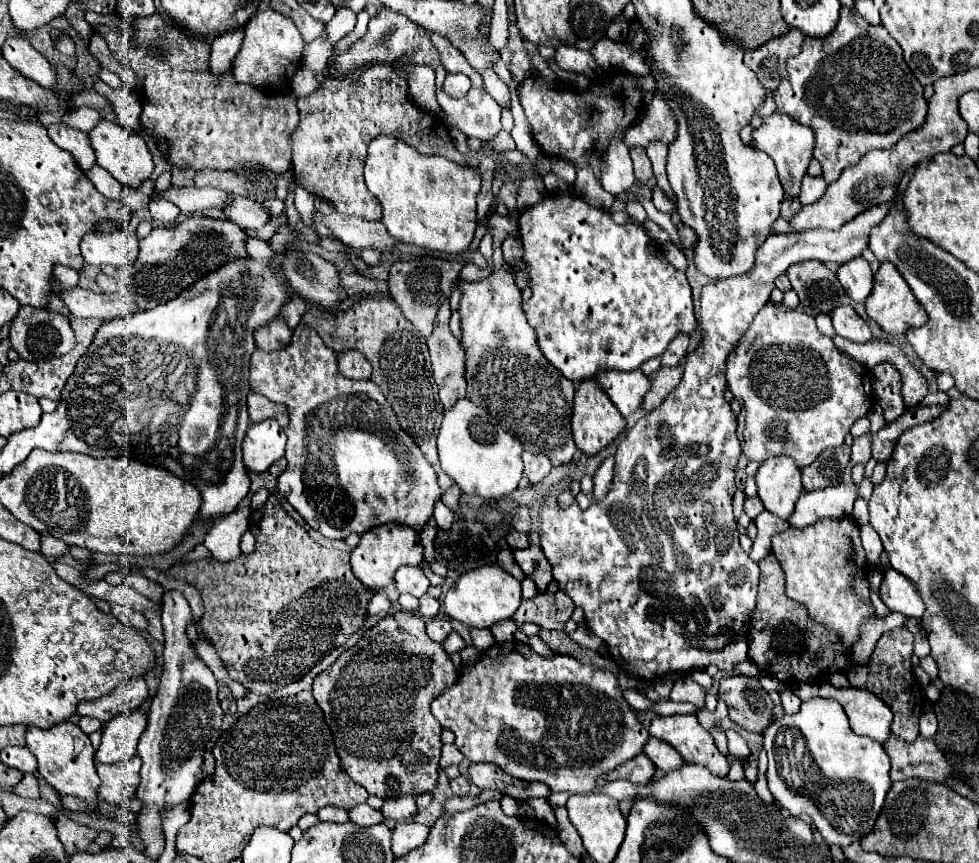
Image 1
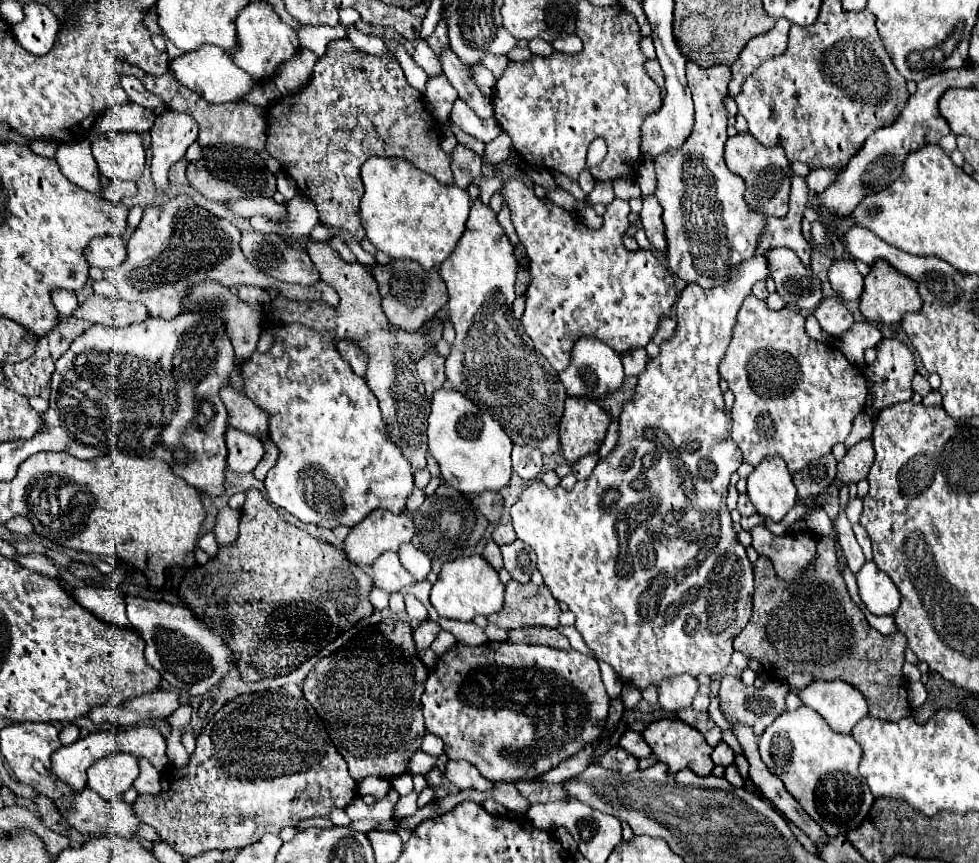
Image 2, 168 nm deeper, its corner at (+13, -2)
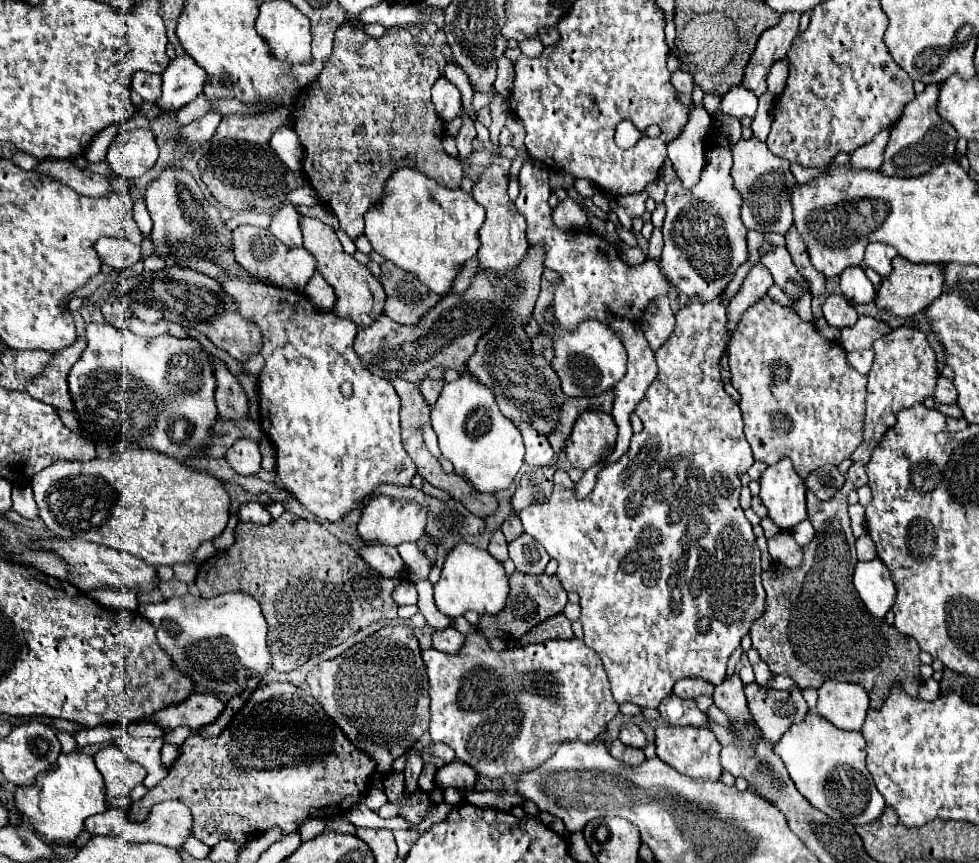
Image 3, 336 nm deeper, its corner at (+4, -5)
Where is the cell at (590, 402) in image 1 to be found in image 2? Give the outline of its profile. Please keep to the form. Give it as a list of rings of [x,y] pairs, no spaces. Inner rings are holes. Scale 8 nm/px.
[[[568,397],[560,421],[560,449],[568,463],[576,463],[588,453],[596,453],[610,425],[610,415],[594,401]]]

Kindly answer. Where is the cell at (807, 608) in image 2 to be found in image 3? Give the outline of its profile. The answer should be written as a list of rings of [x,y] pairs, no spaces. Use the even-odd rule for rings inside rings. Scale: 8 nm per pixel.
[[[853,462],[849,472],[845,474],[843,488],[829,502],[819,502],[815,494],[807,490],[807,512],[809,512],[809,522],[815,528],[815,538],[807,546],[803,546],[801,566],[787,568],[783,564],[773,562],[771,568],[761,574],[763,588],[767,592],[767,604],[765,604],[763,616],[753,622],[749,636],[753,640],[753,646],[759,650],[761,660],[767,662],[769,670],[773,674],[791,676],[791,680],[801,690],[809,686],[819,688],[825,680],[855,682],[855,684],[861,684],[865,692],[869,694],[871,708],[879,708],[881,700],[885,700],[885,694],[889,692],[889,686],[893,682],[901,682],[907,694],[917,696],[917,690],[921,684],[921,674],[919,674],[921,650],[913,638],[899,634],[897,628],[887,624],[885,620],[873,618],[865,610],[857,590],[853,590],[853,584],[851,584],[857,556],[855,556],[855,536],[851,532],[849,512],[847,512],[847,494],[849,490],[859,488],[865,482],[867,482],[865,464]]]

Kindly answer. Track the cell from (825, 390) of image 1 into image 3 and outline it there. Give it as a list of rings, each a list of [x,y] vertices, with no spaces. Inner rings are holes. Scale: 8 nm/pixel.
[[[765,296],[763,300],[755,302],[753,306],[749,306],[745,310],[745,314],[741,316],[739,320],[739,326],[729,342],[729,368],[731,368],[731,384],[733,388],[741,394],[741,400],[739,400],[739,406],[741,406],[741,412],[743,412],[743,420],[745,420],[745,436],[747,436],[747,442],[753,450],[753,456],[755,460],[761,460],[765,464],[775,464],[779,462],[781,458],[791,458],[793,460],[793,468],[795,472],[801,476],[801,478],[807,478],[813,470],[821,468],[821,466],[837,466],[841,464],[843,460],[847,460],[853,450],[861,444],[861,410],[865,410],[865,376],[859,374],[857,370],[853,370],[847,360],[845,360],[845,350],[837,344],[837,342],[831,342],[827,338],[823,338],[817,328],[805,320],[801,320],[797,316],[797,312],[793,308],[785,308],[785,306],[779,306],[777,302],[773,302],[769,296]]]

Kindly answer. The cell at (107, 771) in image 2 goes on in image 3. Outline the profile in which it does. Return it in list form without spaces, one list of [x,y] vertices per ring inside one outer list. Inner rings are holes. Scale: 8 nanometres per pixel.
[[[115,744],[105,746],[95,754],[95,766],[101,772],[107,788],[107,796],[129,796],[137,784],[143,784],[147,772],[141,764],[133,762]]]

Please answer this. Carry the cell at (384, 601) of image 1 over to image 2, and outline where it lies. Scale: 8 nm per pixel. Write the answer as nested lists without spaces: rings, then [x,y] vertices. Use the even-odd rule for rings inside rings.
[[[376,587],[370,591],[370,603],[372,603],[374,609],[386,609],[388,607],[388,597],[390,597],[388,593],[384,593]]]

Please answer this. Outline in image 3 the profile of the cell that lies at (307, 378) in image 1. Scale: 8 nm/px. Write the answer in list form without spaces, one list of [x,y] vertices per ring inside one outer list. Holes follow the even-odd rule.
[[[223,270],[223,276],[217,278],[217,282],[221,284],[221,288],[233,298],[233,302],[237,304],[237,310],[239,314],[257,324],[261,334],[263,334],[263,346],[259,350],[259,354],[265,358],[265,366],[263,370],[259,372],[259,422],[261,422],[261,428],[265,430],[265,434],[271,438],[273,446],[275,446],[275,452],[277,452],[277,476],[281,478],[283,486],[295,494],[295,498],[309,510],[313,512],[317,518],[323,518],[323,520],[329,520],[329,522],[339,522],[349,510],[357,510],[361,508],[361,502],[365,498],[371,496],[373,488],[379,486],[379,484],[397,484],[397,486],[411,486],[411,478],[415,476],[415,464],[413,460],[409,458],[409,454],[405,452],[403,444],[401,444],[401,434],[399,434],[399,396],[397,392],[393,390],[391,382],[385,380],[385,378],[379,378],[375,374],[371,374],[363,364],[361,360],[357,358],[355,350],[353,350],[353,340],[355,340],[355,334],[357,334],[357,324],[349,318],[339,318],[335,316],[333,312],[321,312],[317,310],[309,298],[303,294],[303,292],[297,292],[297,290],[287,290],[287,288],[277,288],[277,286],[271,286],[271,284],[265,284],[253,276],[235,276],[233,272],[229,270]],[[343,386],[351,386],[351,394],[347,396],[343,392]]]

